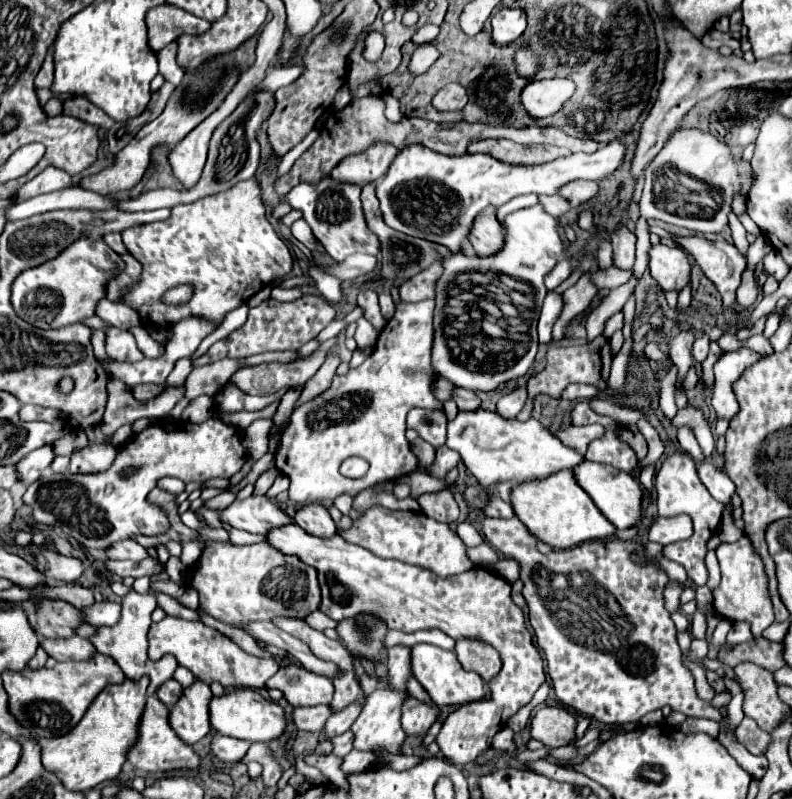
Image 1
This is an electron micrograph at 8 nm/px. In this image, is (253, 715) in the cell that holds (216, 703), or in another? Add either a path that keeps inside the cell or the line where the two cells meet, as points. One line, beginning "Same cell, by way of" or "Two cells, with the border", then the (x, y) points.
Same cell, by way of (238, 720), (252, 714)

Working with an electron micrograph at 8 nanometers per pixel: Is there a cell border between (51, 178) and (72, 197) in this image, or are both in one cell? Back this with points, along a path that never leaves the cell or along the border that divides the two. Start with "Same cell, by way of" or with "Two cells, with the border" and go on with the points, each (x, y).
Two cells, with the border (15, 203), (19, 204), (19, 202), (25, 202), (25, 200), (41, 196), (41, 194), (53, 193), (74, 186)

